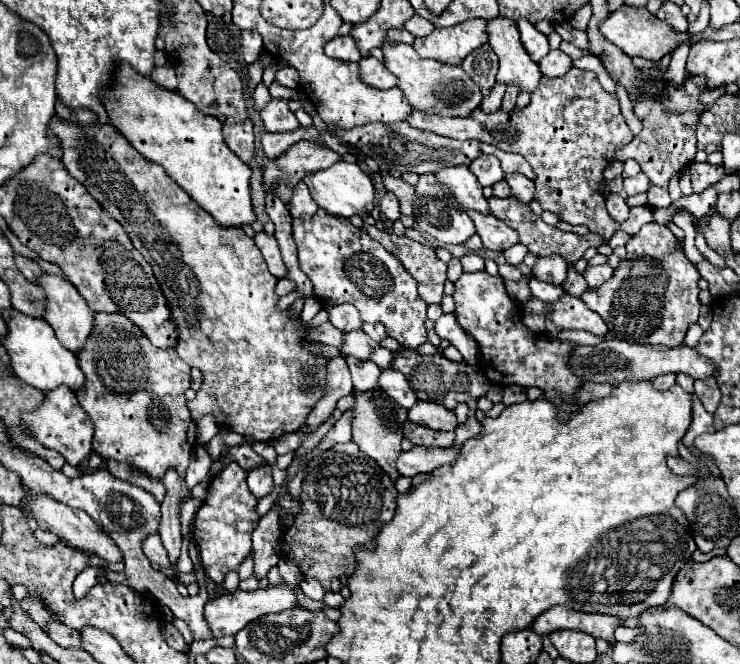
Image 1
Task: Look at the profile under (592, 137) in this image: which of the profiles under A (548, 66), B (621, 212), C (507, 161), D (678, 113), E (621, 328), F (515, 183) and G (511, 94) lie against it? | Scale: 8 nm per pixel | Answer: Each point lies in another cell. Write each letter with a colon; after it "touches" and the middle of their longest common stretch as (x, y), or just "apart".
A: touches (557, 76)
B: touches (613, 218)
C: touches (512, 152)
D: touches (622, 146)
E: touches (642, 227)
F: touches (534, 189)
G: touches (508, 110)

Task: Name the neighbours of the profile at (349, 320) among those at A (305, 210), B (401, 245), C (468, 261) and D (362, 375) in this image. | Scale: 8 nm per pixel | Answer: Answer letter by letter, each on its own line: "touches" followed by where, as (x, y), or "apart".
A: apart
B: apart
C: apart
D: apart

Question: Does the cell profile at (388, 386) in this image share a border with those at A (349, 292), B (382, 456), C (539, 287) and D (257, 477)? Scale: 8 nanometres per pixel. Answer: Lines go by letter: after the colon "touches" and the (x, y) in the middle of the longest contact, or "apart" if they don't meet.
A: apart
B: touches (392, 398)
C: apart
D: apart

